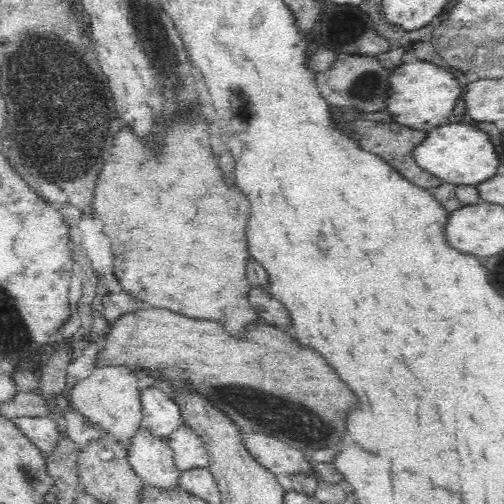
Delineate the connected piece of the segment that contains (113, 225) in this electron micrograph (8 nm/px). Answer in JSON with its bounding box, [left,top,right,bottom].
[94,120,259,339]

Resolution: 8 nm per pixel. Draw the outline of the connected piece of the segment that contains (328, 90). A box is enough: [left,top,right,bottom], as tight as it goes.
[317,55,392,112]

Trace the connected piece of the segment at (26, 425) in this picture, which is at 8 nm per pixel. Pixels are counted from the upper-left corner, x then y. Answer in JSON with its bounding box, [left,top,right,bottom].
[13,416,61,453]

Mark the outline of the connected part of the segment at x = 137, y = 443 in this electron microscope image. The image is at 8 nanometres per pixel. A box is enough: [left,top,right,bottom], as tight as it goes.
[127,426,180,487]

